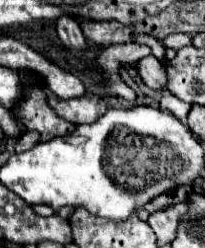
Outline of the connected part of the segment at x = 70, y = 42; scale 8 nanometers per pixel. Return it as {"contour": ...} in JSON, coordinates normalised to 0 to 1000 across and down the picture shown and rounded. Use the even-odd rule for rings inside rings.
{"contour":[[[298,65],[298,73],[278,73],[268,113],[278,113],[278,137],[288,137],[298,169],[327,194],[346,194],[346,202],[405,202],[424,185],[424,169],[405,153],[405,129],[385,113],[385,89],[366,73]]]}

